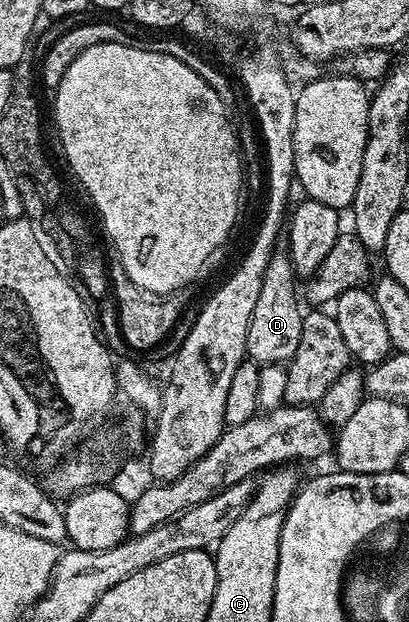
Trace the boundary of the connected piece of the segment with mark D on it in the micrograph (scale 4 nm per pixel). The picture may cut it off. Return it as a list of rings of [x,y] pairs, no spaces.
[[[282,248],[275,249],[269,258],[264,281],[260,286],[260,296],[256,298],[249,320],[246,352],[247,357],[255,363],[261,365],[287,363],[300,344],[304,314],[296,298],[293,280],[296,280],[296,273],[289,253]]]

